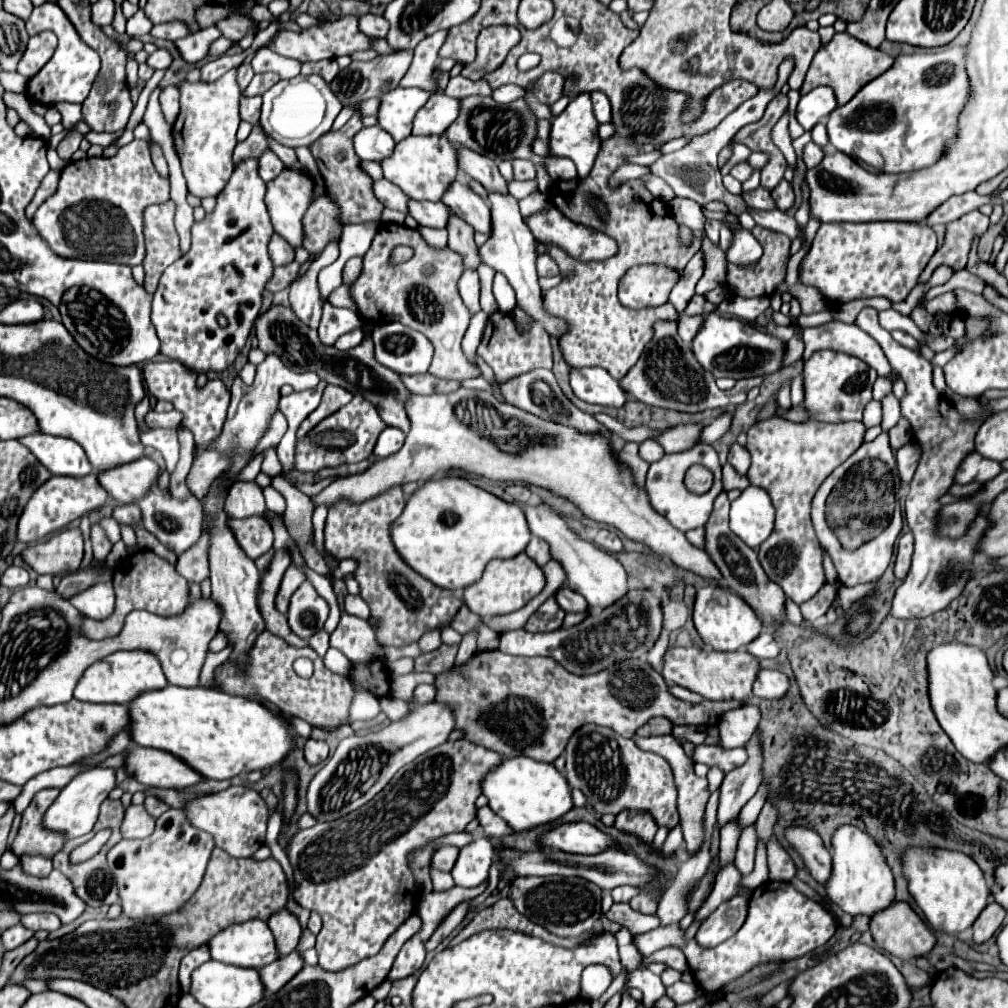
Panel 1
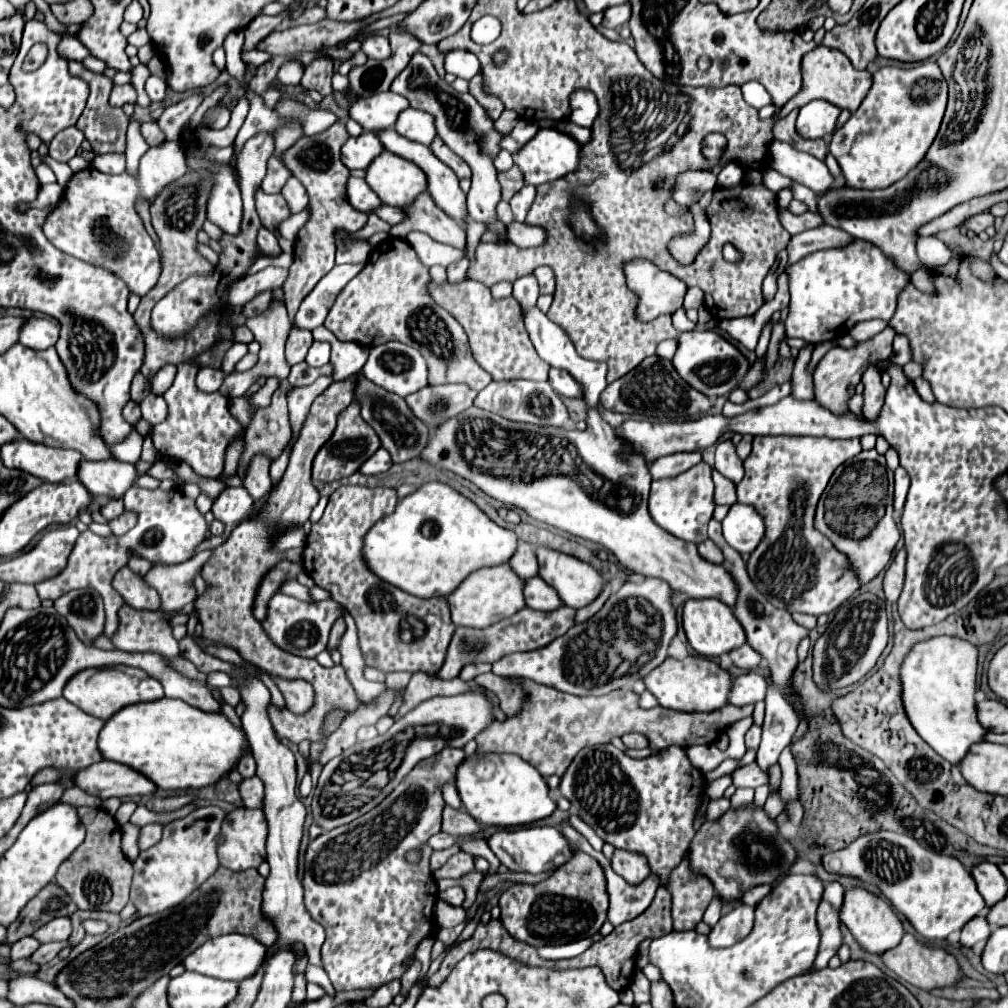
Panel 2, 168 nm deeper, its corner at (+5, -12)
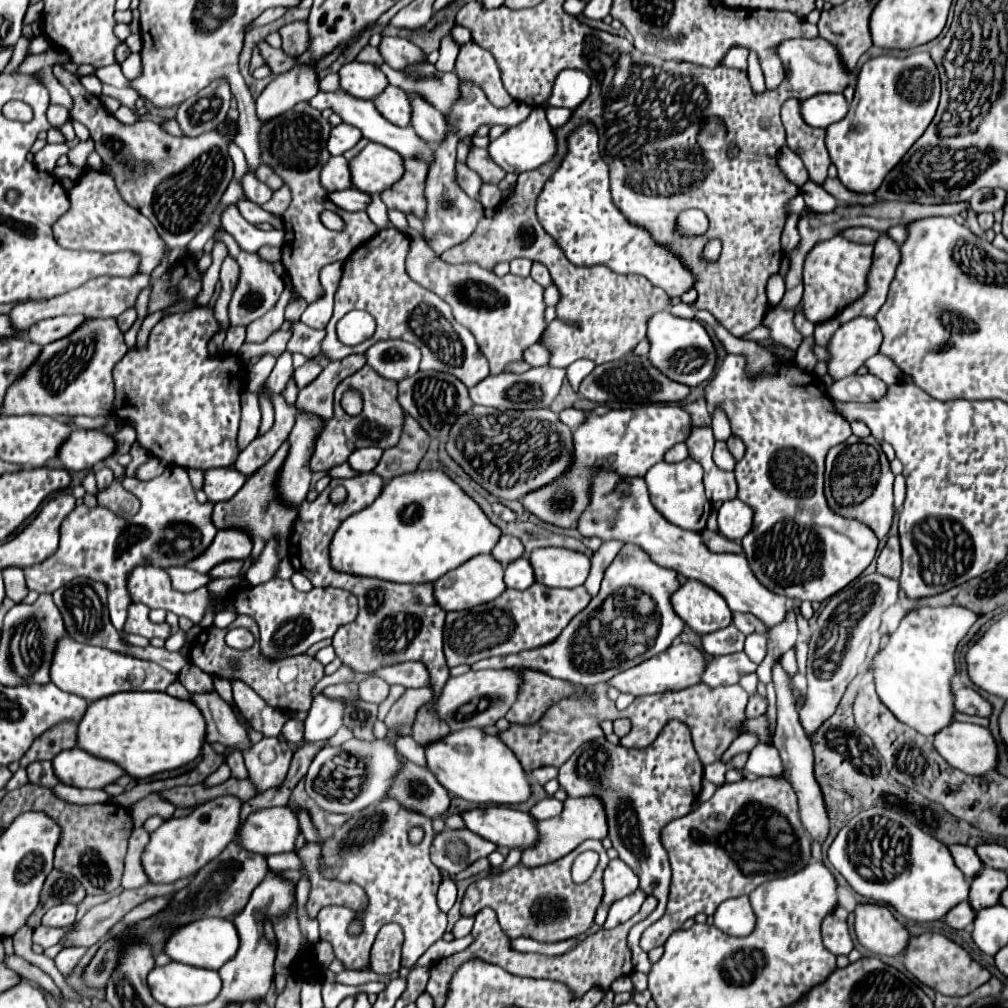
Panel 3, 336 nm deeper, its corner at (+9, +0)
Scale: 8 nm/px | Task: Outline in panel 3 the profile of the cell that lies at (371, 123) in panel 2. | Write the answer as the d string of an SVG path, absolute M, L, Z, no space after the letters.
M349 62L339 70L341 76L341 90L353 94L355 98L371 100L381 92L389 82L385 74L375 64L365 62Z

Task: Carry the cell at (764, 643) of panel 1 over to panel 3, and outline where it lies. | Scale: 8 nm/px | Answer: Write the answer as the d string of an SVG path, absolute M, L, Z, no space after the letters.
M731 624L727 628L721 628L713 634L703 634L701 636L701 646L703 652L709 656L723 656L723 654L733 654L743 650L745 636Z

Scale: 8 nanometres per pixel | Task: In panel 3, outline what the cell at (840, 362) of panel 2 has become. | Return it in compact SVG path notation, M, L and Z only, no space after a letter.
M857 316L841 324L827 346L831 352L829 376L833 380L841 380L855 374L869 356L879 352L881 338L881 328L875 318Z

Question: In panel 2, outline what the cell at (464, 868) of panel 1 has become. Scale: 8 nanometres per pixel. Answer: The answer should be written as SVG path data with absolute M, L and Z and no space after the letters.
M453 886L453 888L445 890L445 892L441 892L439 896L441 896L443 900L447 900L449 904L461 904L463 898L465 898L465 890L463 890L461 886Z

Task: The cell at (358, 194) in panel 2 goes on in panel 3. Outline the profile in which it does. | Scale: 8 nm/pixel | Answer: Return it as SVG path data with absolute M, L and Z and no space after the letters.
M343 156L329 158L329 162L321 170L321 186L327 192L333 190L345 190L351 186L349 182L349 164Z

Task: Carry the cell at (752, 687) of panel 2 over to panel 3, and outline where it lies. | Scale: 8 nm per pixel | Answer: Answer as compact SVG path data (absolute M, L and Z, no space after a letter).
M735 652L735 654L721 656L721 658L711 658L705 666L701 682L711 688L737 684L743 674L755 672L755 670L757 670L757 664L751 662L745 652Z

